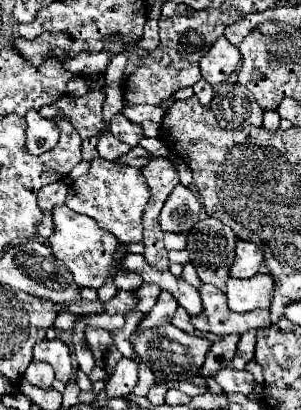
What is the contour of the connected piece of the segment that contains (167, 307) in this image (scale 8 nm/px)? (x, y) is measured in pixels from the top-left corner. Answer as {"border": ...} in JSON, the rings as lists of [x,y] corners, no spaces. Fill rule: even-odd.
{"border":[[[161,291],[155,307],[141,321],[139,329],[151,329],[151,327],[159,327],[163,323],[169,323],[175,309],[177,309],[177,299],[173,299],[173,295],[169,291]]]}

